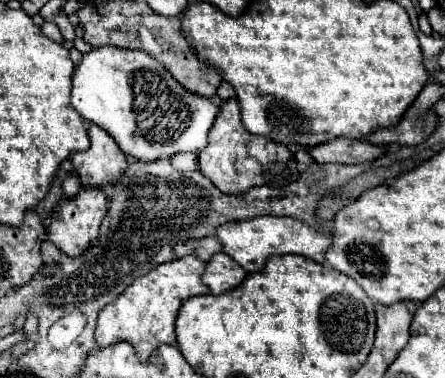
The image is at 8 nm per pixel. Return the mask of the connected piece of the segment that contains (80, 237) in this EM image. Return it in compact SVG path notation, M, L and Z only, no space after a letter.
M82 188L78 192L78 196L70 198L70 200L62 200L60 206L56 208L56 212L52 214L50 218L50 240L66 254L66 256L78 256L78 254L84 254L86 248L90 248L92 240L98 236L98 228L100 228L100 222L104 220L106 212L108 212L108 206L106 206L106 196L102 190L98 188Z

